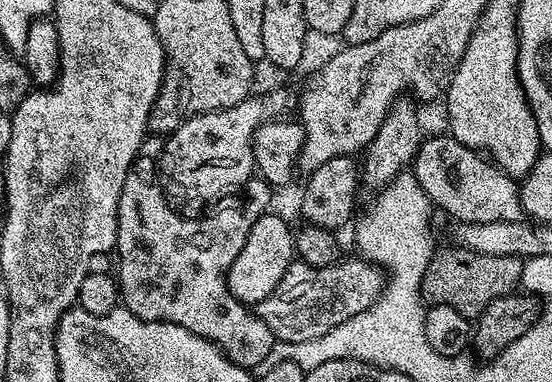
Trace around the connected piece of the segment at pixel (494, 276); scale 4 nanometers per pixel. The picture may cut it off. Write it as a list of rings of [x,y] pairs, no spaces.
[[[450,246],[432,255],[429,266],[421,278],[419,294],[424,305],[453,306],[453,309],[468,318],[478,318],[493,302],[502,296],[510,296],[519,288],[523,260],[517,256],[501,254],[477,254],[468,248]]]

